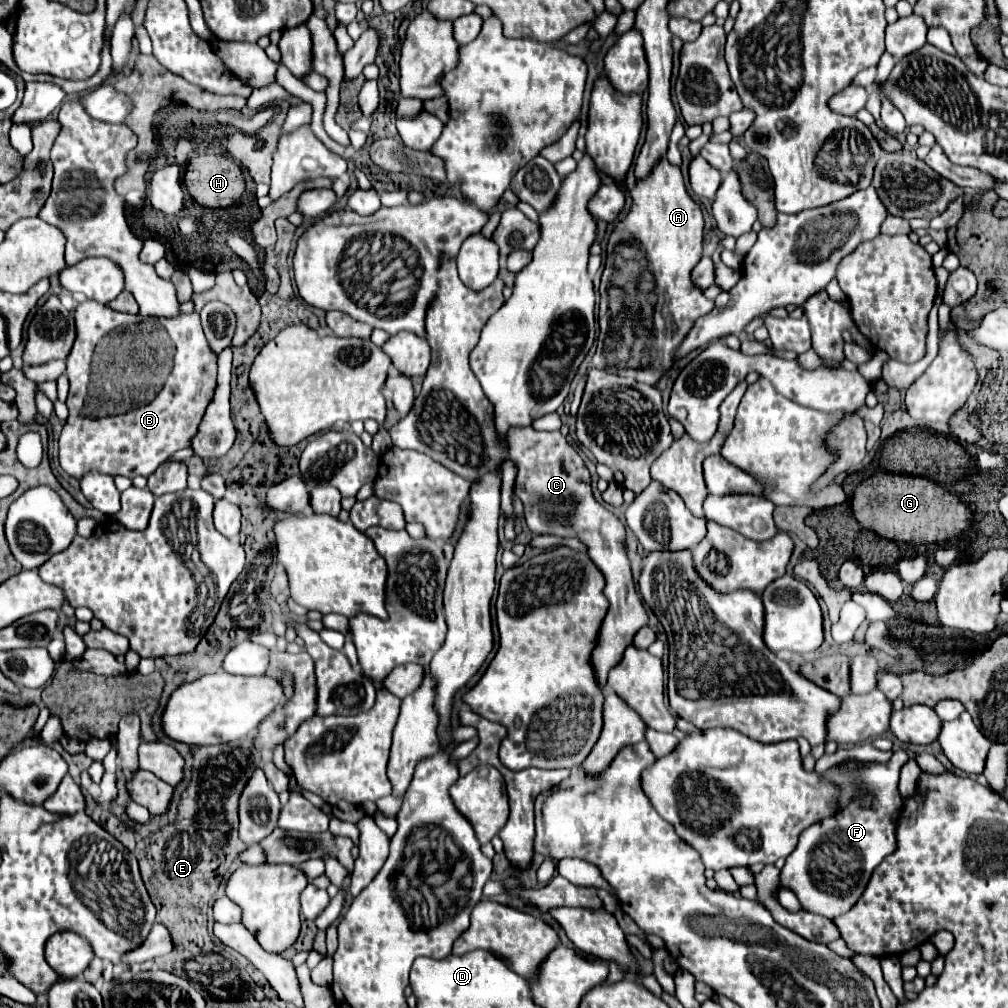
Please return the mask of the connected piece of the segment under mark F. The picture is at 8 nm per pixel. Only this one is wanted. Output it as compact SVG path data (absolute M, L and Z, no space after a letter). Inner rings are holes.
M897 750L887 764L865 764L861 770L863 792L853 798L839 816L817 822L801 832L795 852L787 856L779 874L779 888L793 890L807 912L817 912L829 920L845 914L851 904L861 898L875 866L879 866L887 854L895 852L895 820L901 806L897 782L899 770L907 760L907 752Z

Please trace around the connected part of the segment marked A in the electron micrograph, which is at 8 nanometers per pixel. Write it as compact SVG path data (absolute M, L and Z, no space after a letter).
M663 158L651 176L637 182L631 190L633 206L609 236L607 262L601 276L601 304L599 304L599 342L593 356L593 366L607 372L633 378L655 386L675 362L675 352L689 334L695 320L713 310L713 300L703 296L703 290L693 284L691 270L703 256L703 214L699 204L687 194L681 170Z

